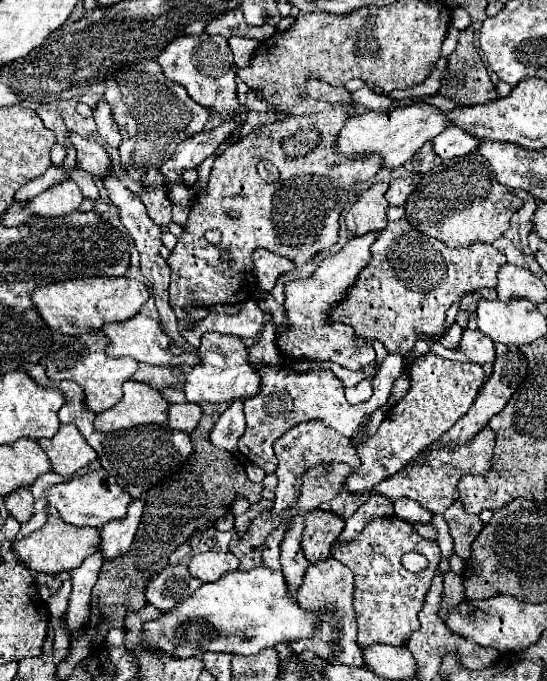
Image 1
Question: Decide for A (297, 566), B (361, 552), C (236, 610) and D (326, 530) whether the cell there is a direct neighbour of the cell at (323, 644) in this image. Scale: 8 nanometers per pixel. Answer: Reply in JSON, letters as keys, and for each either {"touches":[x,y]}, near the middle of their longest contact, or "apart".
{"A":{"touches":[302,579]},"B":{"touches":[352,597]},"C":{"touches":[317,614]},"D":{"touches":[319,559]}}

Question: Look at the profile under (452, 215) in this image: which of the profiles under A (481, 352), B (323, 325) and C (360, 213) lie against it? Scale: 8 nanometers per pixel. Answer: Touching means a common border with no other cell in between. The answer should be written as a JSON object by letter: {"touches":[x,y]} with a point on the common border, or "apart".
{"A":"apart","B":"apart","C":{"touches":[384,195]}}

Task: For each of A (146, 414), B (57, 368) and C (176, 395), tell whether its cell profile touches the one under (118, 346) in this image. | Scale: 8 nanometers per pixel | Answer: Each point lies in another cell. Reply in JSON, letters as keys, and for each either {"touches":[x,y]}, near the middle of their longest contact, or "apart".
{"A":"apart","B":{"touches":[115,356]},"C":"apart"}

